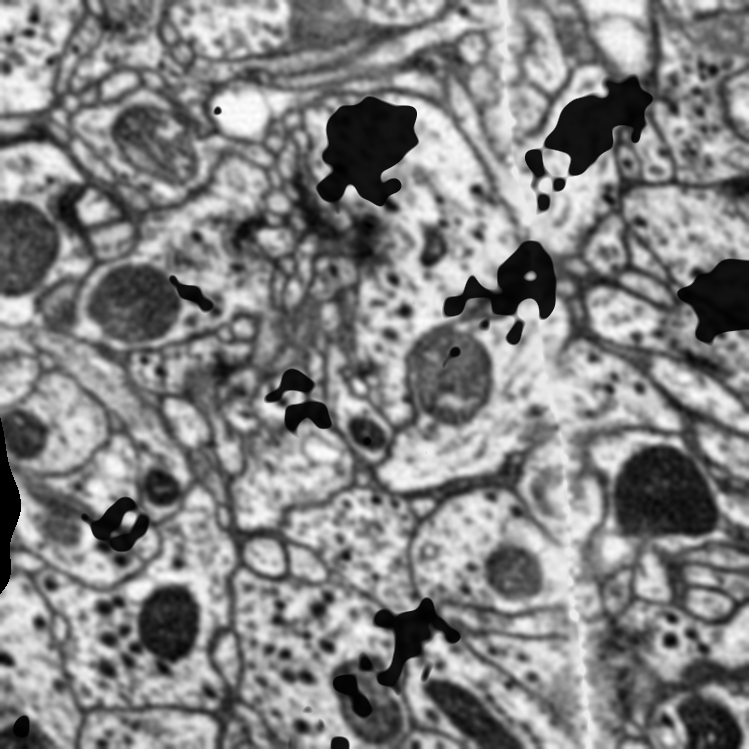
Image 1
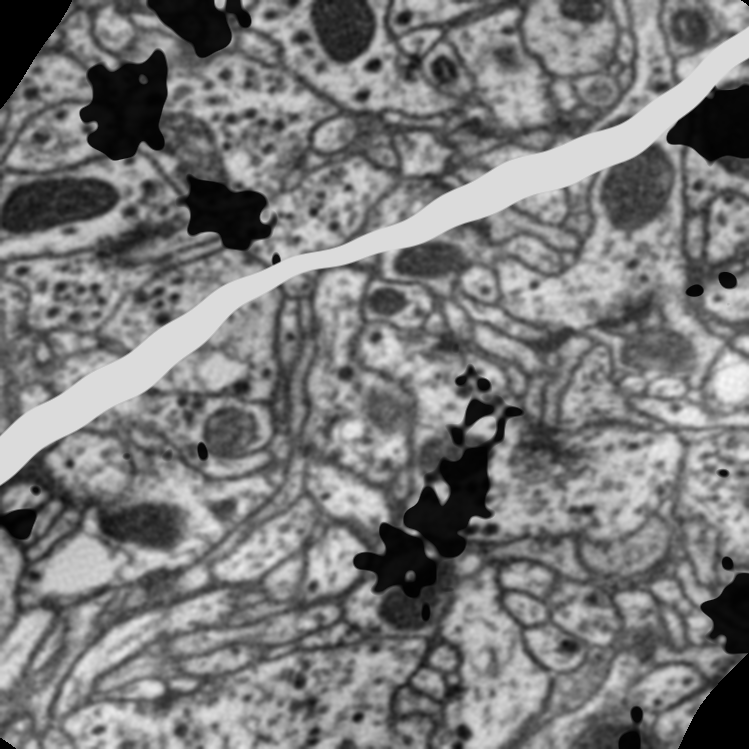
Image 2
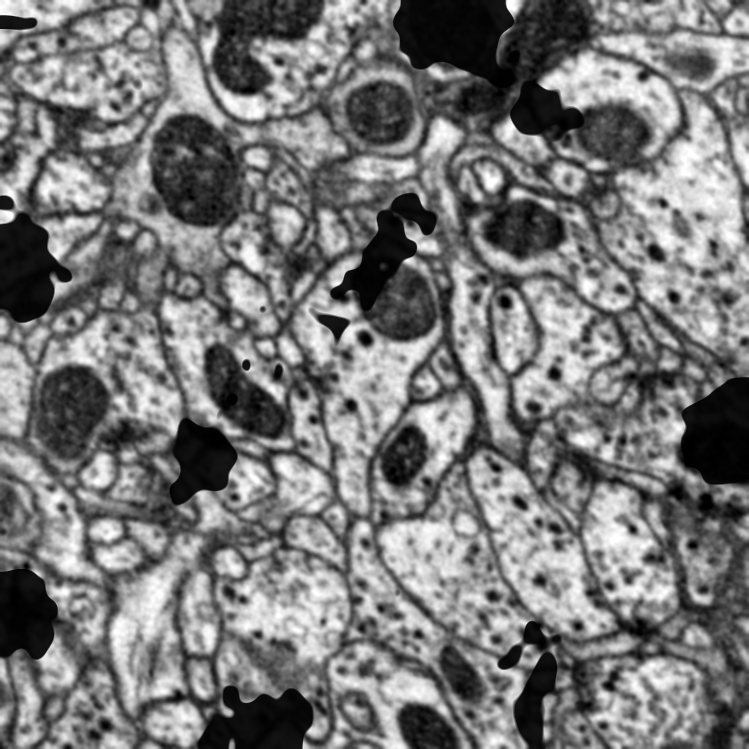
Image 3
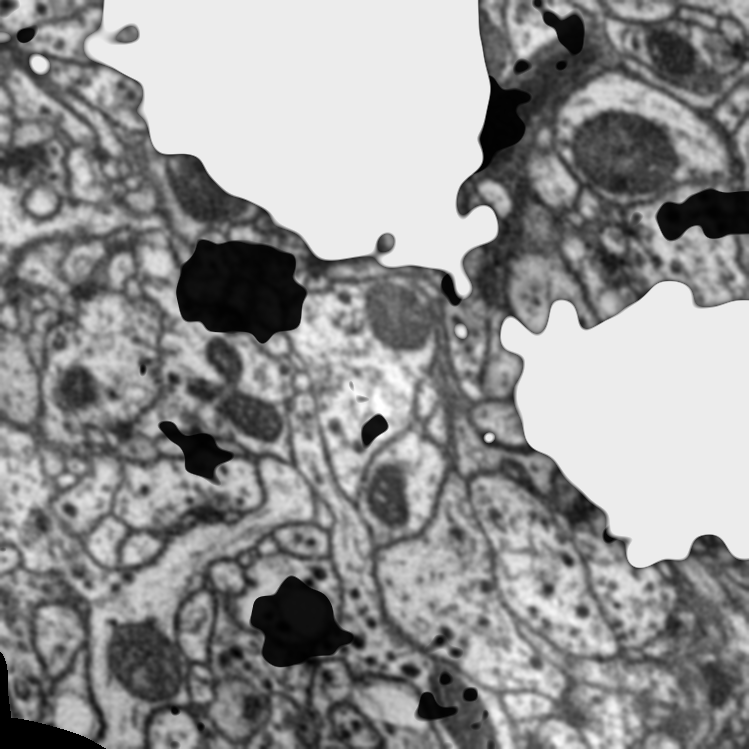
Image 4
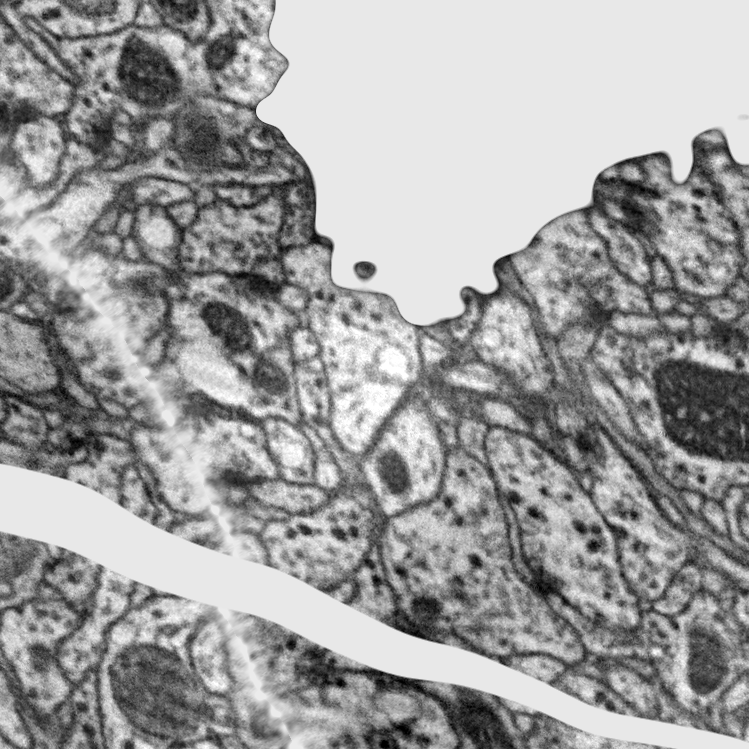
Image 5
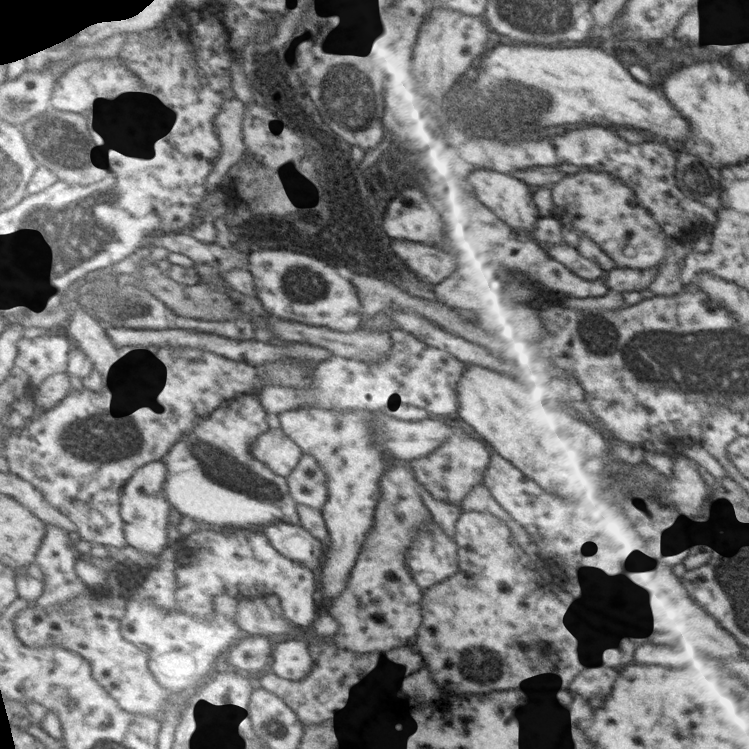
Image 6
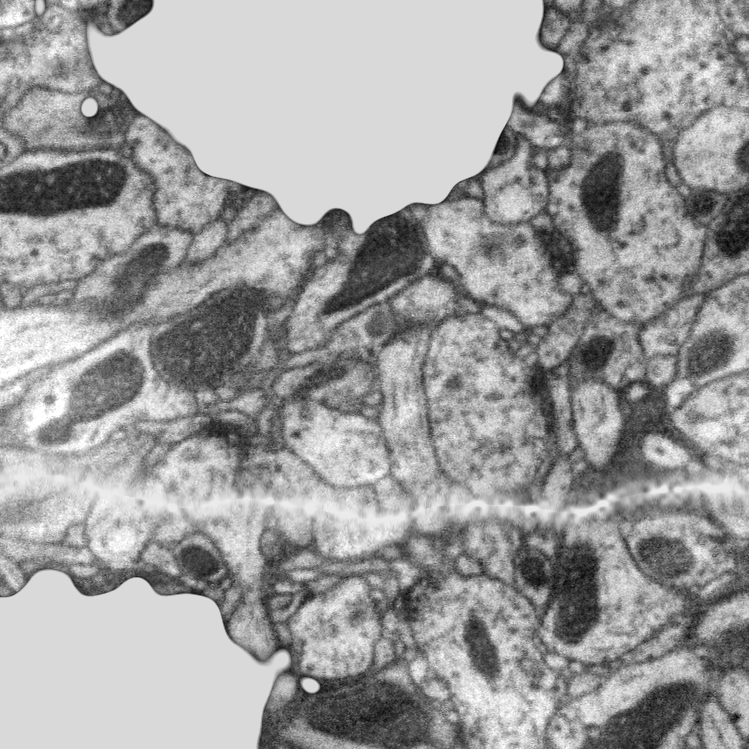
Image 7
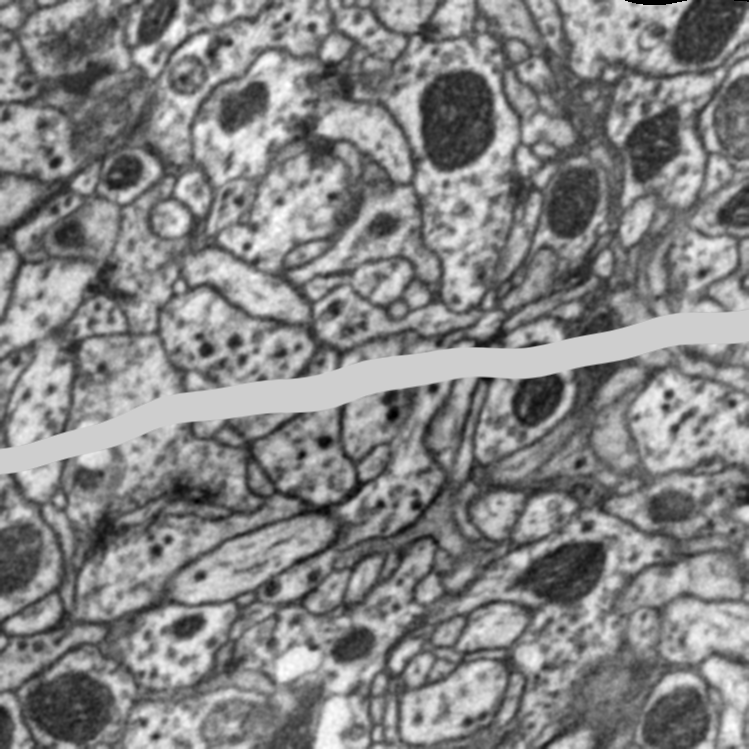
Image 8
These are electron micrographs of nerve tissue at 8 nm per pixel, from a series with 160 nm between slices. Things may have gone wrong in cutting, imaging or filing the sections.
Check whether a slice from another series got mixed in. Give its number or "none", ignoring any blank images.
7

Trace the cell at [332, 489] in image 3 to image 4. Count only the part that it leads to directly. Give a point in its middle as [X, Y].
[137, 666]

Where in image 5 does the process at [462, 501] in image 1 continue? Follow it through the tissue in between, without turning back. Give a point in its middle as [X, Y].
[448, 576]

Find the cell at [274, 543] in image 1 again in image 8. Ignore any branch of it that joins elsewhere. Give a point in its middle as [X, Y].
[170, 221]

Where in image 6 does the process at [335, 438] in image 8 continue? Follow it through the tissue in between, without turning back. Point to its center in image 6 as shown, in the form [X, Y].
[449, 473]

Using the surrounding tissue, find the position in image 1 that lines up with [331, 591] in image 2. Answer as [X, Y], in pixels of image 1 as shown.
[628, 304]

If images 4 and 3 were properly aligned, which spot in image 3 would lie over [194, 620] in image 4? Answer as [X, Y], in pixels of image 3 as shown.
[206, 616]

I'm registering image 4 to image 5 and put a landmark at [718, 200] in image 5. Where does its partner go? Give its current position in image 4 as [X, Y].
[718, 260]

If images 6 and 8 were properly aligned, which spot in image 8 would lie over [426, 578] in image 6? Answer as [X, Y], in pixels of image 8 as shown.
[206, 370]

